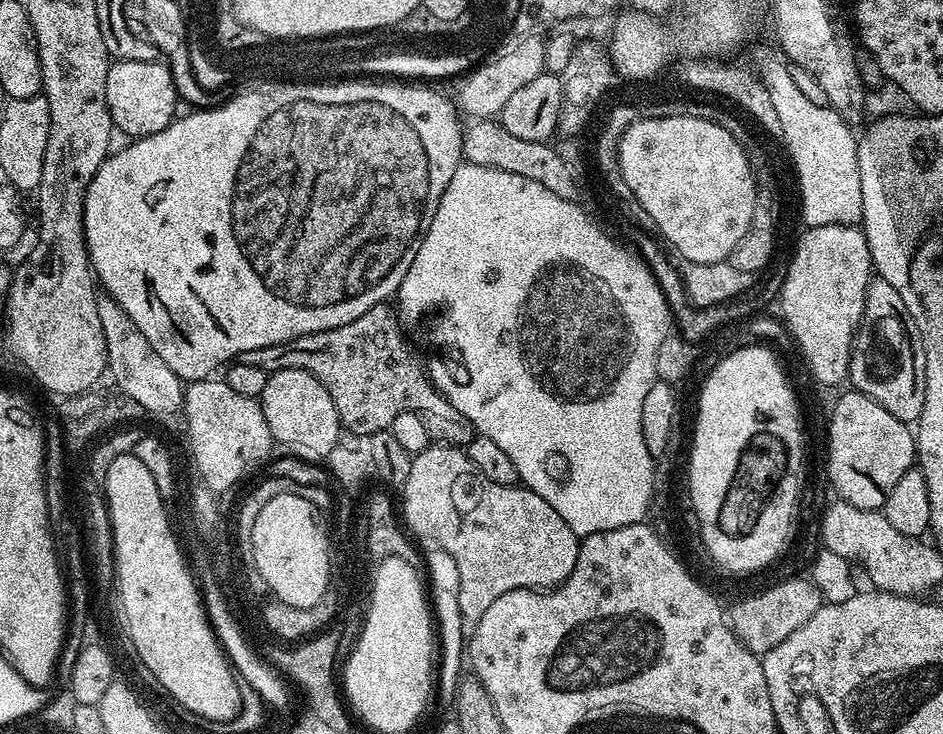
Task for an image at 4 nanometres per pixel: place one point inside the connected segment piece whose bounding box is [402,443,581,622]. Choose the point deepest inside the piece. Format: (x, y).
(502, 539)

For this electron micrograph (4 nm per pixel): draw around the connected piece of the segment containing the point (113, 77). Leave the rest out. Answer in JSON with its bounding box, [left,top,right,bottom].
[106,60,176,138]

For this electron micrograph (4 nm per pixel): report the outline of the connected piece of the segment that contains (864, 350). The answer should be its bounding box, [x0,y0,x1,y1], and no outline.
[848,278,926,425]

